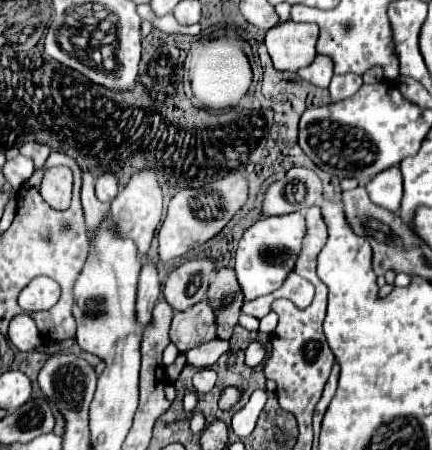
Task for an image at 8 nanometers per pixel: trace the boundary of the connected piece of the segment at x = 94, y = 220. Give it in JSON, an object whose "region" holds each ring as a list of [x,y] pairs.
{"region":[[[83,173],[83,185],[81,185],[81,205],[85,211],[85,225],[89,229],[89,235],[93,235],[93,231],[103,223],[107,211],[109,211],[109,203],[101,203],[95,197],[93,191],[95,185],[95,177],[91,173]]]}

